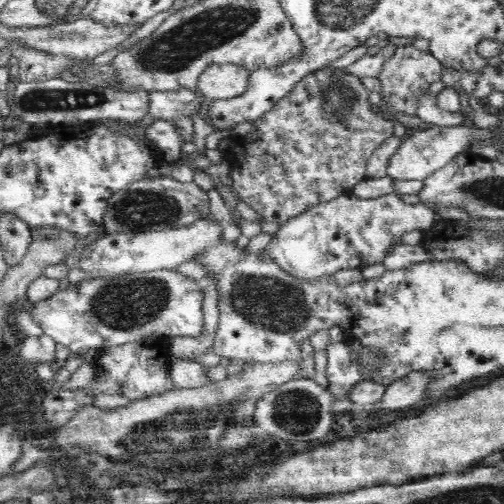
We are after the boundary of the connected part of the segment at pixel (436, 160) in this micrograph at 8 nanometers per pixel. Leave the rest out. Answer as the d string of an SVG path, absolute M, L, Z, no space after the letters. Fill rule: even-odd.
M434 125L427 130L415 130L407 134L401 142L396 154L390 158L387 174L398 180L426 180L435 170L443 167L451 158L466 150L472 139L502 138L500 129L482 129L467 126L438 126Z

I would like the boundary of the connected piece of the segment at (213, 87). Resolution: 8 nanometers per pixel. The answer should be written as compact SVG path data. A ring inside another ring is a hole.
M214 64L202 72L198 87L208 101L237 98L249 88L250 74L246 67L237 64Z

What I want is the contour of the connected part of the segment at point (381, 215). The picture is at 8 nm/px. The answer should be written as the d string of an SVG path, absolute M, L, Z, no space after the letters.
M394 192L378 198L362 199L353 193L338 196L328 202L310 206L306 212L290 218L280 230L274 234L274 240L266 246L264 251L270 253L278 265L288 273L302 279L313 279L325 274L334 274L338 270L362 269L372 264L382 264L386 251L392 246L401 243L402 236L419 230L426 232L441 216L424 202L406 204L399 194Z

